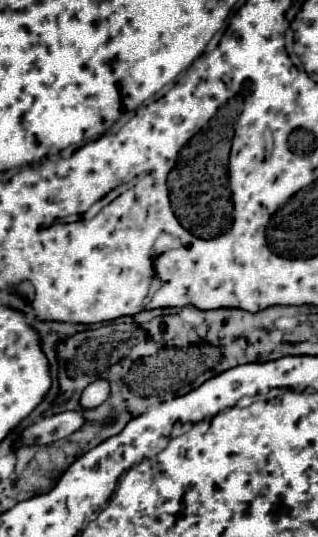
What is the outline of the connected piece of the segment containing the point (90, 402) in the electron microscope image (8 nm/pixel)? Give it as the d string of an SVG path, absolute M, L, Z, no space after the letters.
M97 380L93 384L89 384L83 392L81 392L81 408L83 410L91 410L91 408L97 408L99 404L103 404L109 396L109 382L107 380Z

